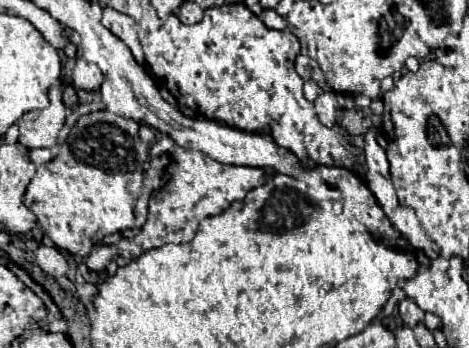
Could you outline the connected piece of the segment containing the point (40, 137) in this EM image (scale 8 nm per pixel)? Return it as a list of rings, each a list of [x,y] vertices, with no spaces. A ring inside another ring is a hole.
[[[52,87],[50,93],[50,105],[44,111],[30,113],[20,119],[20,143],[28,149],[38,147],[54,147],[58,141],[58,133],[64,125],[66,117],[66,105],[62,101],[62,89]]]

